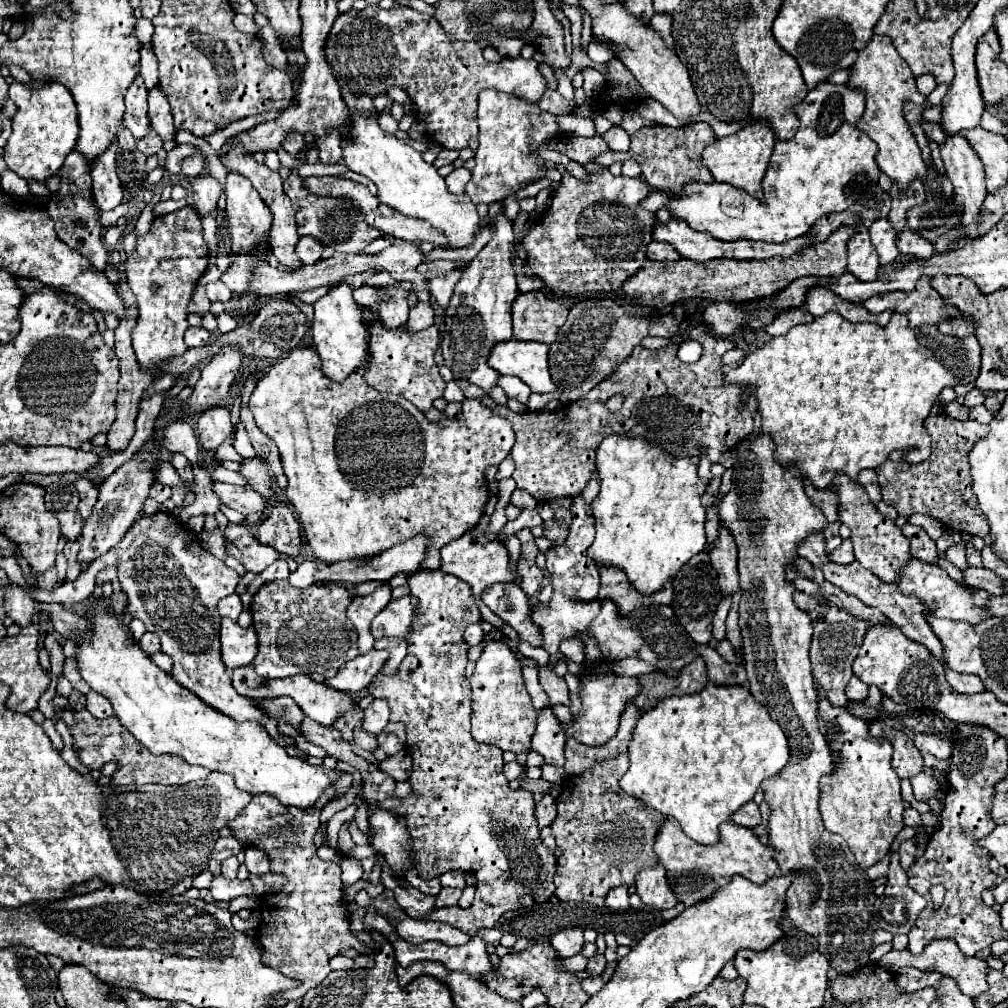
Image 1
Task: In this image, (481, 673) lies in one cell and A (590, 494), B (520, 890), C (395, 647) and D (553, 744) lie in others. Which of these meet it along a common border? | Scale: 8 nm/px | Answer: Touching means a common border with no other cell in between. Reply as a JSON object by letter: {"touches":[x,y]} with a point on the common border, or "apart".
{"A":"apart","B":{"touches":[470,723]},"C":"apart","D":{"touches":[535,730]}}

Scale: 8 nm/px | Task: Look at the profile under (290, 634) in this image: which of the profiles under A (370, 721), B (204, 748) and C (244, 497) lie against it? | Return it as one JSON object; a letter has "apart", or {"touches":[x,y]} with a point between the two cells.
{"A":"apart","B":"apart","C":"apart"}

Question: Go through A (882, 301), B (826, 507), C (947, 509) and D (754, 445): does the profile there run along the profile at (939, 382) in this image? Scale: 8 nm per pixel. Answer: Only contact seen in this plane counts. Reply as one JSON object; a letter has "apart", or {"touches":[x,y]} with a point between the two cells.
{"A":{"touches":[910,322]},"B":{"touches":[813,484]},"C":{"touches":[929,436]},"D":{"touches":[796,465]}}

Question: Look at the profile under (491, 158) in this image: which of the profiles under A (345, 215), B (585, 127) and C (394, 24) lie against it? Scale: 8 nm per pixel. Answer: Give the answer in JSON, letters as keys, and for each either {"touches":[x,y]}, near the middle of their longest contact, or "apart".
{"A":"apart","B":{"touches":[558,127]},"C":{"touches":[500,91]}}

